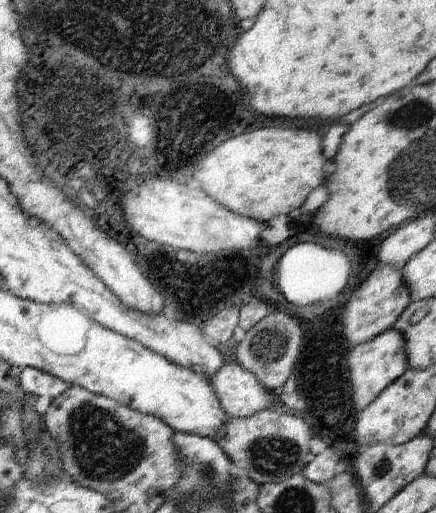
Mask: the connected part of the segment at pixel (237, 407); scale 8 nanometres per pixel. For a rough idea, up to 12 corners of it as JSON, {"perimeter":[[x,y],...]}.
{"perimeter":[[235,362],[209,381],[229,418],[270,410],[273,392]]}

